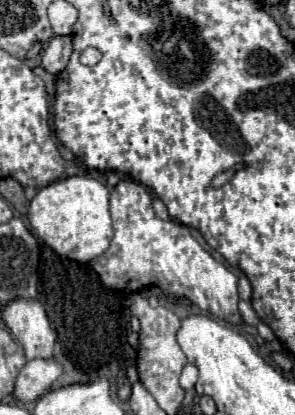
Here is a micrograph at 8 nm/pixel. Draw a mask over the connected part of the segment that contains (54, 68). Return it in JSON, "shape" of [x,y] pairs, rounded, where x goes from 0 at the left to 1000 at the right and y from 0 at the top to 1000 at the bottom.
{"shape":[[[183,87],[142,125],[142,159],[169,178],[197,178],[224,164],[244,130],[244,87]]]}

